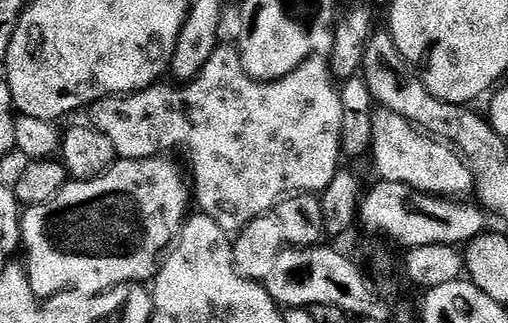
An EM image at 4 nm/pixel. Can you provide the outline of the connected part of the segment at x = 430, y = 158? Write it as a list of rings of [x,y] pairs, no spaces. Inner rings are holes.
[[[377,109],[372,115],[372,148],[371,157],[392,158],[391,181],[406,184],[424,194],[435,194],[438,198],[467,199],[476,189],[472,169],[465,162],[460,151],[447,142],[433,138],[431,134],[417,130],[398,112]]]

